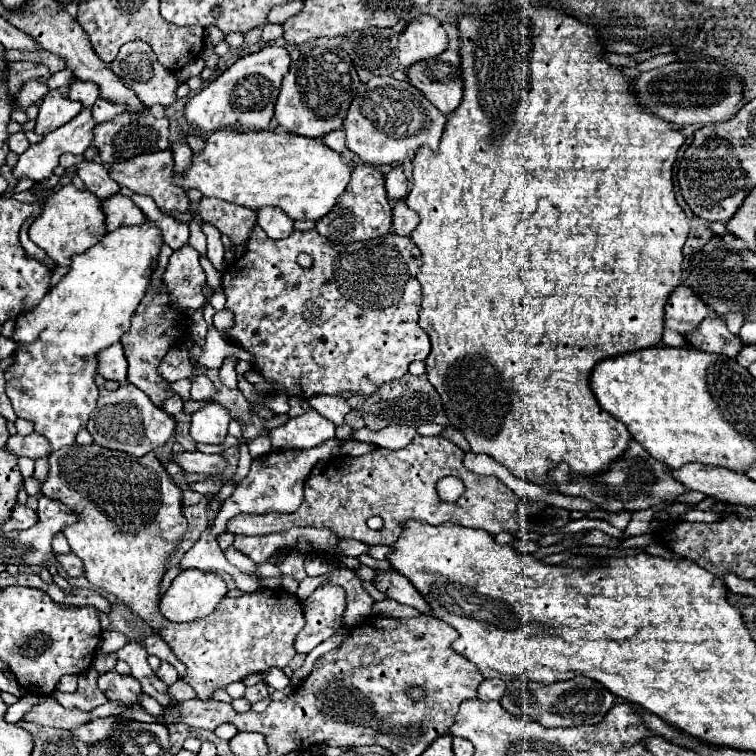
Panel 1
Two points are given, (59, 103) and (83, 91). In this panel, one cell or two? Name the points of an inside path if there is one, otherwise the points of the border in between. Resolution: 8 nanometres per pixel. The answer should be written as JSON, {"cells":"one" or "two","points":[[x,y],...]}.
{"cells":"two","points":[[68,85],[69,91],[67,96],[71,100],[82,102],[82,105],[84,107]]}

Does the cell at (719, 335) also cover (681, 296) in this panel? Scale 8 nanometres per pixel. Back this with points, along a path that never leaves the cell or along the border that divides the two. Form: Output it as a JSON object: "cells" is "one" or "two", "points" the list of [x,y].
{"cells":"two","points":[[683,335],[693,332],[695,328],[698,328],[711,312]]}

